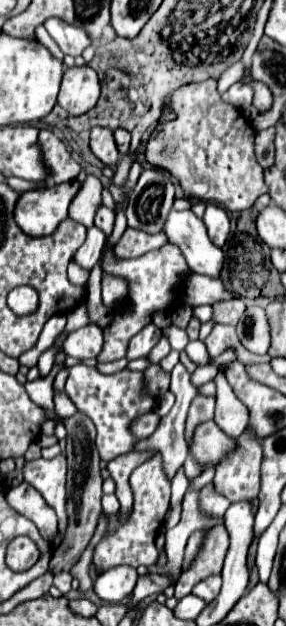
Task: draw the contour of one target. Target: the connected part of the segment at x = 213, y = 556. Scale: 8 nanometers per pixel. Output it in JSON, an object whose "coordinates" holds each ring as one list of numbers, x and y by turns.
{"coordinates":[[214,525,208,529,208,539,204,539,204,551,192,561,192,567,180,575,180,581,176,585,176,597,182,599,188,595,200,579,206,579,210,575,216,575,222,571,224,555,228,551,228,531,224,525]]}

